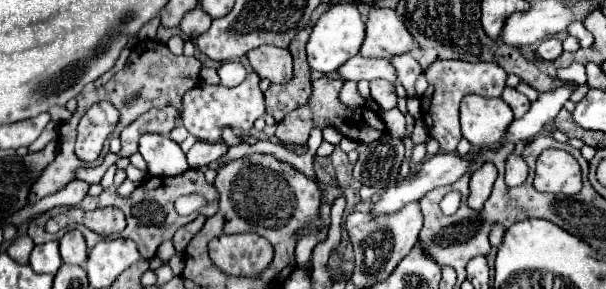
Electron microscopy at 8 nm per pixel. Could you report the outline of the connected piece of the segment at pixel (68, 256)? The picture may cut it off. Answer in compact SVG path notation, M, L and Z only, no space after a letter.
M70 230L60 238L60 256L66 264L84 266L88 258L88 248L86 248L84 236L78 230Z

